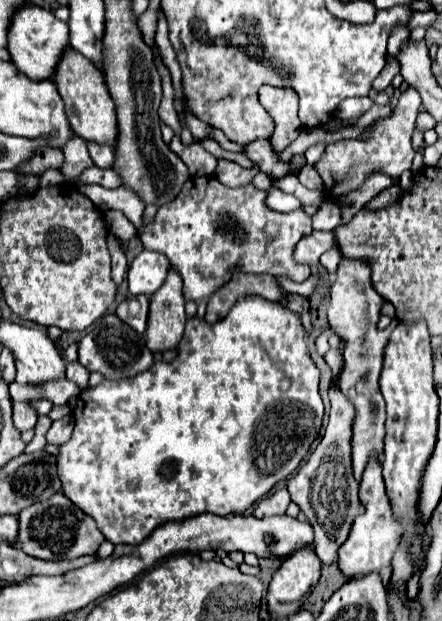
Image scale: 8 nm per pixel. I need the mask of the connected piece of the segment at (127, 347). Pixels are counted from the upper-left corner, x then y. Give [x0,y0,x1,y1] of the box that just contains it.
[79,314,153,380]

